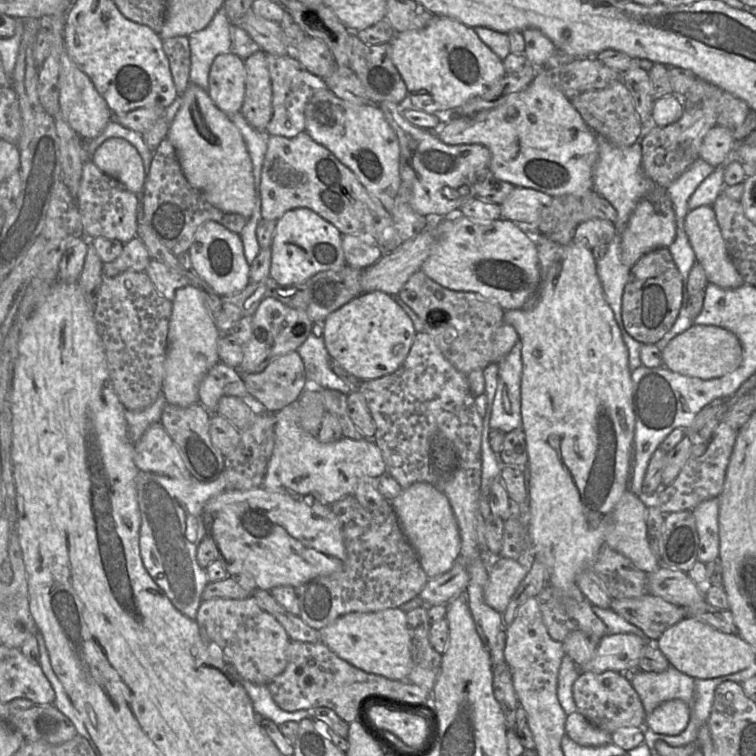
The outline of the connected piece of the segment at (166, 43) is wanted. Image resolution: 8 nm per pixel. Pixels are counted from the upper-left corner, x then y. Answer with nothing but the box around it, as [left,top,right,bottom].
[162,36,191,96]

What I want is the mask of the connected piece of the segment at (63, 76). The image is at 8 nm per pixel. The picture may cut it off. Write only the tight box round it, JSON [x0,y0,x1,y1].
[59,50,113,140]

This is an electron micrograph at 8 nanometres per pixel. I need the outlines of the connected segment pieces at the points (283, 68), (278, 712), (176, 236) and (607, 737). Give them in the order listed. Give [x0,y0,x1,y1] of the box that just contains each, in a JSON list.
[[265,54,326,138],[242,680,309,725],[142,138,248,256],[565,712,611,747]]

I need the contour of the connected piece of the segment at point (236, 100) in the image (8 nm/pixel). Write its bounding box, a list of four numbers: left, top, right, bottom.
[208,53,245,116]

